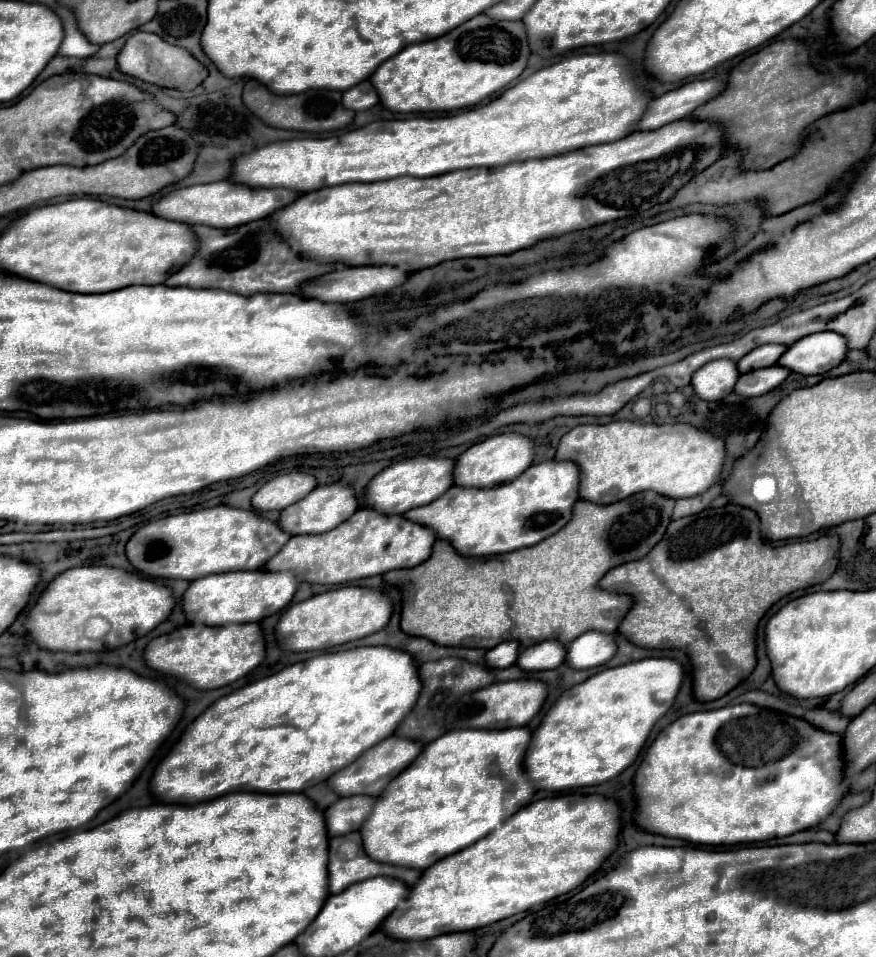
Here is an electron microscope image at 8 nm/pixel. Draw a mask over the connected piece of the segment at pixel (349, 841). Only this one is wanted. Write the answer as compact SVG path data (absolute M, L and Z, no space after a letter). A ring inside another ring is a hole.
M350 832L348 836L330 838L328 872L330 872L330 882L328 882L330 894L342 892L344 888L348 888L348 884L354 884L354 882L360 882L360 880L366 880L366 878L372 878L372 876L392 876L392 878L398 878L398 880L406 882L408 886L414 886L422 876L422 870L416 870L416 868L404 868L404 866L394 866L394 864L378 864L376 860L372 860L362 846L360 832Z

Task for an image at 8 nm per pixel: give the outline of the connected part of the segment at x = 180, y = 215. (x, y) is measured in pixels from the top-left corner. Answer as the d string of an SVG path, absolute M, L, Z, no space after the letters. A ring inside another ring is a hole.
M220 180L220 182L212 182L212 184L172 190L170 194L162 196L154 204L152 212L160 218L186 222L192 226L206 224L206 226L214 226L214 228L236 228L240 224L248 224L252 220L270 216L276 210L292 204L300 196L302 196L302 192L296 192L290 188L256 188L256 186L246 186L246 184L238 184L232 180Z

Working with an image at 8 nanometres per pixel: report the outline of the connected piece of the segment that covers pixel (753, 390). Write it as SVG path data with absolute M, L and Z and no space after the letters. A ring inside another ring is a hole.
M772 366L772 368L760 368L760 370L752 370L740 376L740 380L736 382L734 392L740 392L740 396L762 396L768 394L770 390L778 388L786 378L788 378L790 370L784 366Z

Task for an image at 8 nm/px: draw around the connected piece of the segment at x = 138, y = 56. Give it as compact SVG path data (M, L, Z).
M134 32L128 42L124 44L120 56L118 56L118 68L128 74L142 78L144 82L158 84L162 88L176 88L176 90L192 90L198 84L202 84L208 76L208 70L202 62L198 62L186 48L172 46L164 42L160 36L150 32Z

